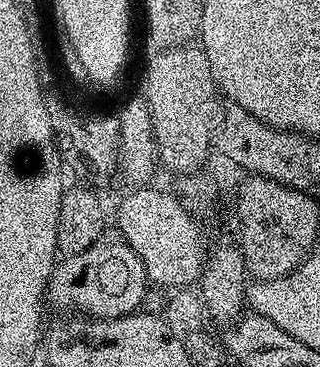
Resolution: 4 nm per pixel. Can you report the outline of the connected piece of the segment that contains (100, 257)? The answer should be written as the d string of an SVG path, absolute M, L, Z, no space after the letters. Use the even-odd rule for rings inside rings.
M108 229L85 252L66 255L56 261L51 279L47 281L45 302L48 307L68 310L71 316L86 316L91 320L123 318L140 309L147 294L149 279L137 252L129 248L118 229Z

